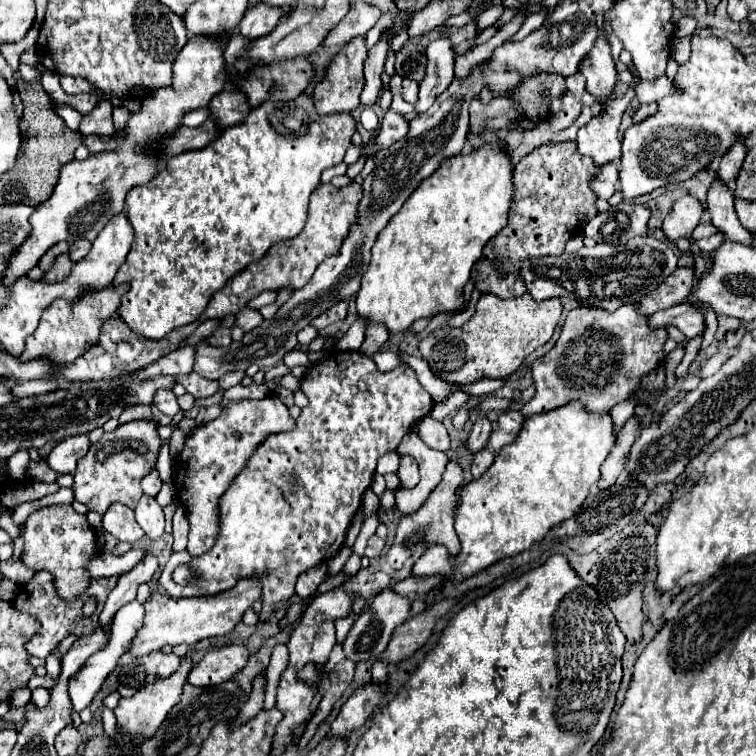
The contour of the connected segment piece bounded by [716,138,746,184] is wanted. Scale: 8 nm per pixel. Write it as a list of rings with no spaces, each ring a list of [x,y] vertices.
[[[740,138],[740,142],[736,142],[736,146],[732,146],[732,150],[728,150],[728,154],[720,160],[720,168],[716,172],[718,180],[728,184],[728,180],[736,178],[742,162],[744,162],[744,156],[746,156],[746,148],[744,148],[744,138]]]

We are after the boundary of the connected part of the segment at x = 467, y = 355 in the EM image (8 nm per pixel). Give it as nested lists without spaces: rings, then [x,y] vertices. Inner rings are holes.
[[[482,294],[474,316],[466,324],[430,332],[420,340],[418,350],[438,378],[448,378],[456,384],[472,384],[480,378],[508,378],[528,354],[552,338],[560,314],[562,304],[558,298],[538,302],[530,294],[510,300]]]

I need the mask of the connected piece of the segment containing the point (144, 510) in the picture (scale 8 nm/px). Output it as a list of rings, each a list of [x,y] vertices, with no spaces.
[[[144,494],[138,500],[136,520],[150,540],[156,540],[164,534],[164,512],[162,512],[162,506],[156,502],[156,498]]]

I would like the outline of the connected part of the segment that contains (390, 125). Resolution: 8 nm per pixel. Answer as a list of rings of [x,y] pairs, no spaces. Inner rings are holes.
[[[388,110],[384,120],[380,122],[380,130],[378,130],[378,142],[374,146],[364,146],[362,154],[372,156],[376,150],[386,150],[388,146],[392,146],[394,142],[398,142],[400,138],[404,138],[408,134],[408,120],[404,118],[404,114],[398,114],[394,110]]]

